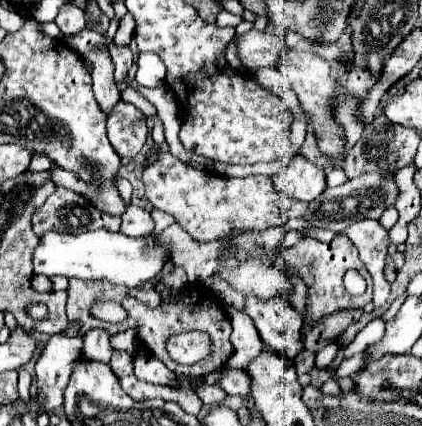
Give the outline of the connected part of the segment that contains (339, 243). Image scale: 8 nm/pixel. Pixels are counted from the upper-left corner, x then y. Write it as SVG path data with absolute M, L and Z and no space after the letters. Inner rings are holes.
M335 235L335 239L331 243L321 243L317 239L311 239L311 237L305 237L301 239L297 245L293 245L291 249L285 249L281 251L281 257L285 259L287 267L289 267L289 273L297 275L303 279L303 283L307 285L307 303L305 303L305 309L307 309L307 315L305 315L305 321L313 327L321 317L327 317L331 313L337 313L337 311L351 311L351 309L363 309L371 297L373 297L373 283L371 283L371 275L369 271L363 267L361 259L359 259L359 251L357 247L347 239L347 237L341 237L341 235ZM349 267L359 267L361 275L365 277L365 281L369 283L369 289L367 293L359 295L359 297L353 297L345 291L343 287L343 275Z

